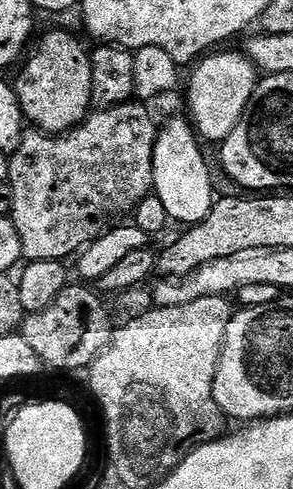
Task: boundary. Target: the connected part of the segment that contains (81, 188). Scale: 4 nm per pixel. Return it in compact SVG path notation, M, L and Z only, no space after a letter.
M138 100L122 104L111 104L106 108L108 110L96 109L82 126L70 132L60 133L58 135L59 138L55 142L47 142L47 146L43 146L43 158L39 158L37 166L39 167L39 182L43 182L43 186L47 186L47 190L51 190L51 210L47 210L47 218L51 218L51 242L47 242L47 246L43 246L43 250L39 250L40 258L63 260L68 257L66 254L72 254L72 256L78 255L80 251L90 246L92 242L96 242L102 234L106 234L116 220L122 219L119 218L122 214L127 214L130 210L137 209L146 200L147 193L149 195L152 193L155 185L154 152L155 145L157 145L161 135L160 124L158 126L155 123L154 116Z

